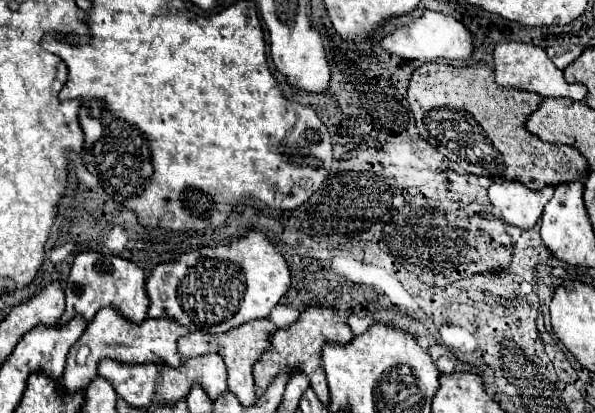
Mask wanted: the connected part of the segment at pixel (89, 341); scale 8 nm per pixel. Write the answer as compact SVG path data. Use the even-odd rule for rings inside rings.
M101 309L93 321L89 321L85 333L77 339L73 349L67 353L63 385L69 393L85 389L97 377L97 365L101 359L111 357L123 363L167 363L171 367L181 365L181 357L177 353L177 339L189 333L187 327L171 321L167 317L161 319L145 319L139 325L131 325L131 321L119 317L113 309Z

